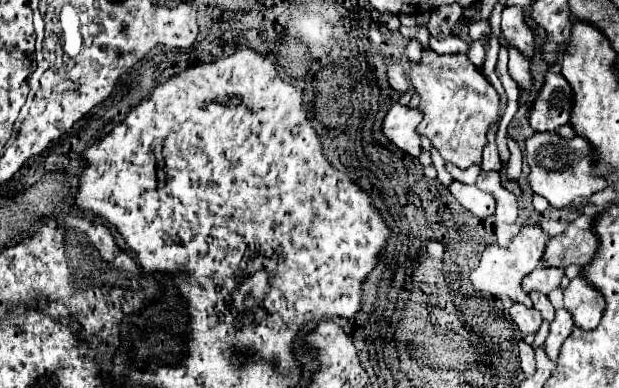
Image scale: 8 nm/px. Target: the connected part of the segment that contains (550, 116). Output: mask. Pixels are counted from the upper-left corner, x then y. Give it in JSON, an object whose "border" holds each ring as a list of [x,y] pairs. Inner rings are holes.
{"border":[[[546,72],[546,82],[542,92],[534,100],[530,112],[530,126],[536,132],[554,132],[558,126],[570,124],[570,108],[574,106],[574,96],[570,94],[570,84],[560,72]]]}

